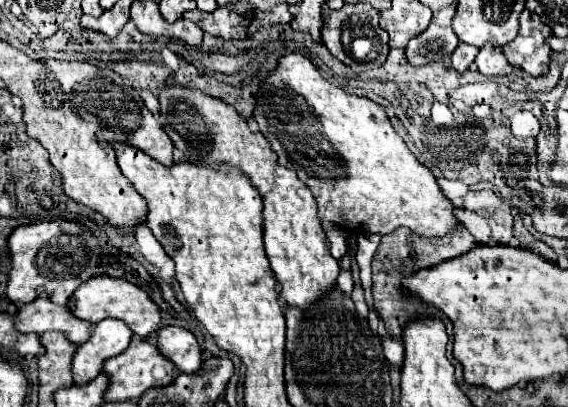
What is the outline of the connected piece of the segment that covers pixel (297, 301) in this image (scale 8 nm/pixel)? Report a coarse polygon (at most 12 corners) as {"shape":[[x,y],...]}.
{"shape":[[157,91],[187,161],[239,167],[287,305],[333,289],[315,197],[223,99]]}

